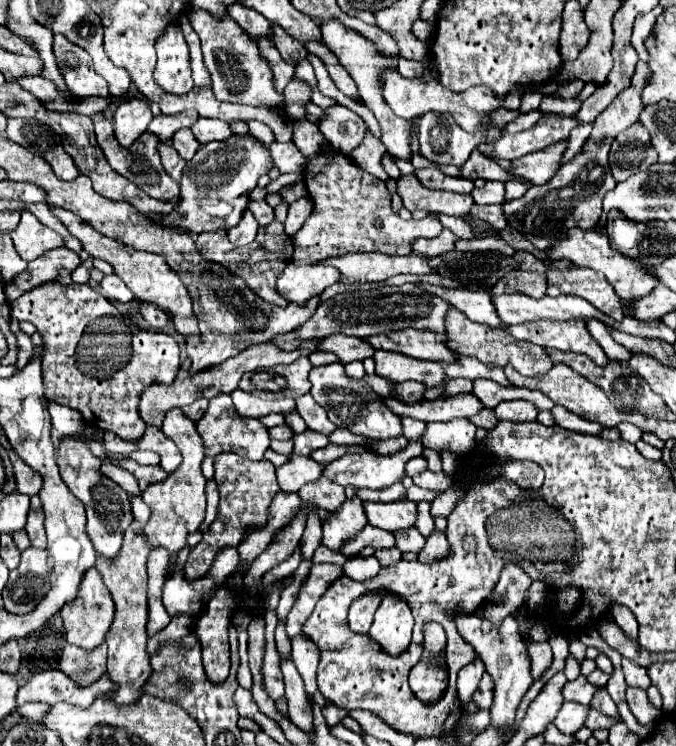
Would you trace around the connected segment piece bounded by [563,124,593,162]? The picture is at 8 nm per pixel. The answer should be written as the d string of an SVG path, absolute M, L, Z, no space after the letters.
M579 124L579 126L571 132L567 150L565 150L565 154L563 154L563 162L571 160L571 158L579 152L579 148L585 144L585 140L587 140L589 134L591 134L591 128L593 128L593 124Z

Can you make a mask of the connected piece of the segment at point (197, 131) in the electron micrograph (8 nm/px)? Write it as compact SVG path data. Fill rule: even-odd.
M199 118L191 126L191 132L201 144L209 144L215 140L227 140L231 136L229 123L221 122L221 120L207 120L207 118Z

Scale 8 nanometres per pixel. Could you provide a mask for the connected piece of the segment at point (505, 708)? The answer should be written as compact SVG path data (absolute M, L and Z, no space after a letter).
M463 614L457 620L457 630L463 636L465 642L469 642L475 648L475 654L483 660L487 672L491 674L495 682L495 698L491 706L491 724L493 726L505 726L513 724L515 720L515 710L523 698L523 694L529 690L533 684L531 680L531 664L527 656L527 642L519 632L519 624L513 618L503 620L499 630L491 632L481 632L481 618L475 614Z

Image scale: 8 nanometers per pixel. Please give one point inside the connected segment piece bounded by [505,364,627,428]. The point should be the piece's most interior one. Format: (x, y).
(561, 384)

